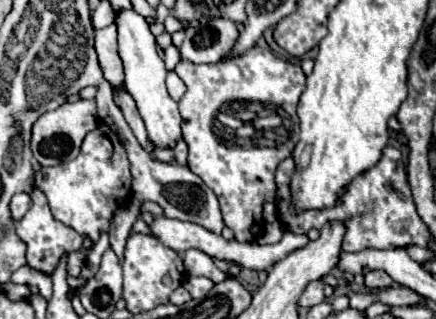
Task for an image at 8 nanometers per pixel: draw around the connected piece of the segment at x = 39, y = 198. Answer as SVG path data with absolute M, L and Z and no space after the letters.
M32 189L32 207L28 209L28 213L20 219L18 227L16 227L16 233L20 235L20 239L28 245L28 253L26 253L26 259L28 259L28 265L42 271L42 273L52 273L56 269L56 261L60 261L60 253L68 253L68 251L78 251L78 233L60 223L50 207L48 207L48 201L46 201L46 195L40 191L40 189Z

